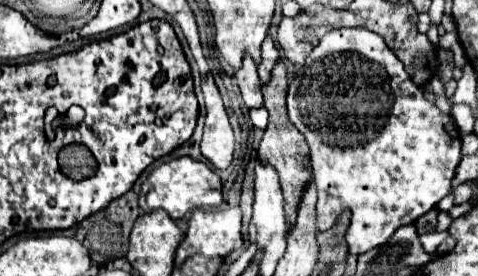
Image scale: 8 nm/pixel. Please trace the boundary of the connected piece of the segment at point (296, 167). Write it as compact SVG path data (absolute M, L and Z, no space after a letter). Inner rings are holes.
M279 61L273 75L271 75L271 81L267 85L263 85L263 99L265 99L263 105L269 111L269 125L267 125L265 135L261 139L259 159L261 159L261 163L275 167L275 171L279 173L279 183L281 183L283 199L285 199L285 217L287 217L289 227L293 227L299 199L301 199L307 183L311 181L311 163L309 163L307 141L303 139L303 135L299 131L295 131L293 123L287 117L285 95L287 95L287 71L285 71L283 61Z

